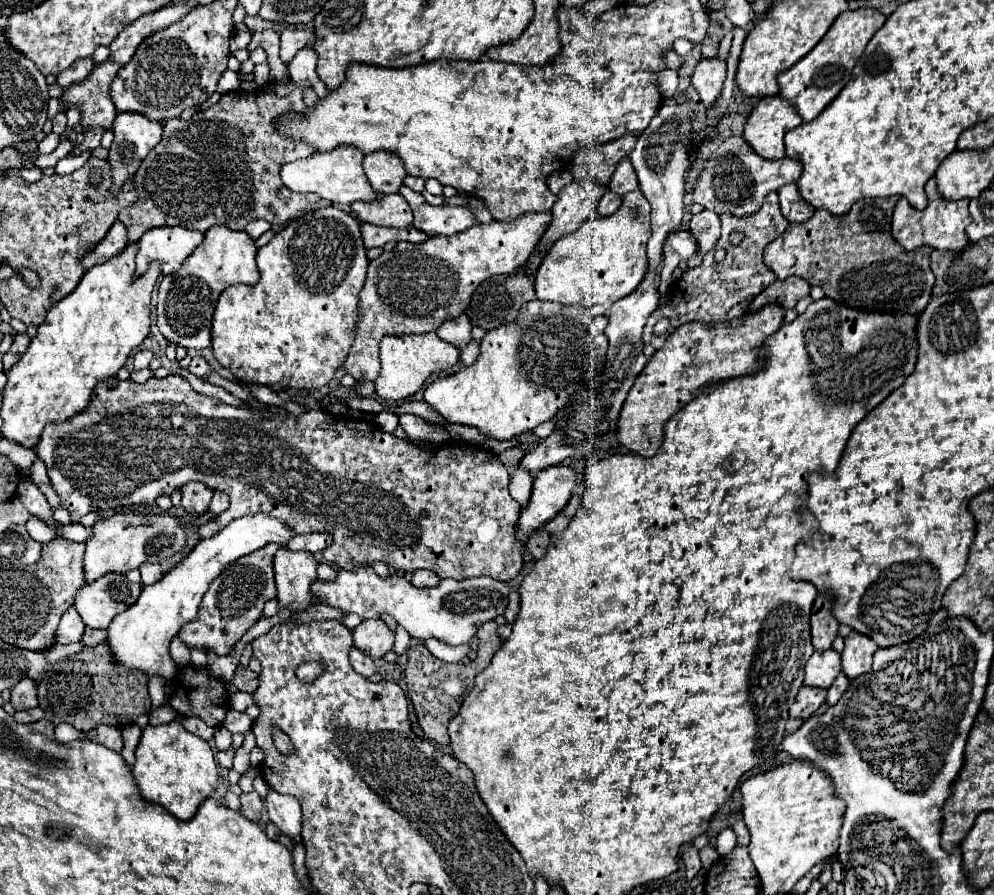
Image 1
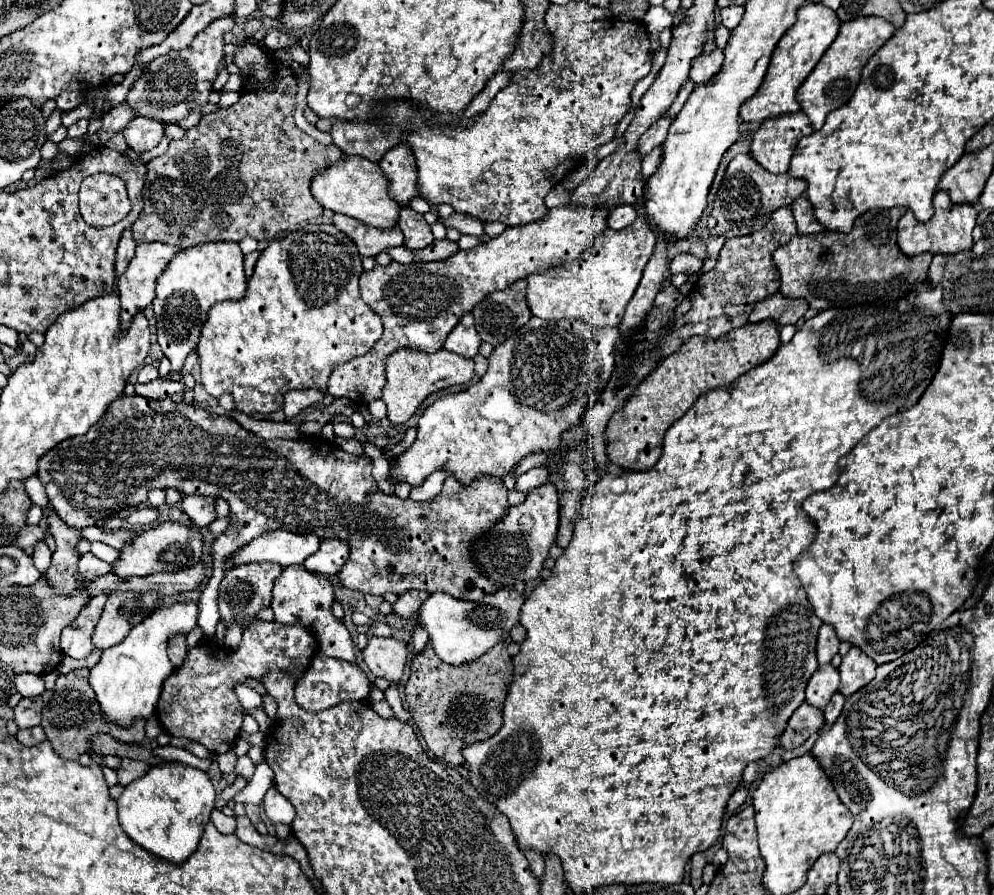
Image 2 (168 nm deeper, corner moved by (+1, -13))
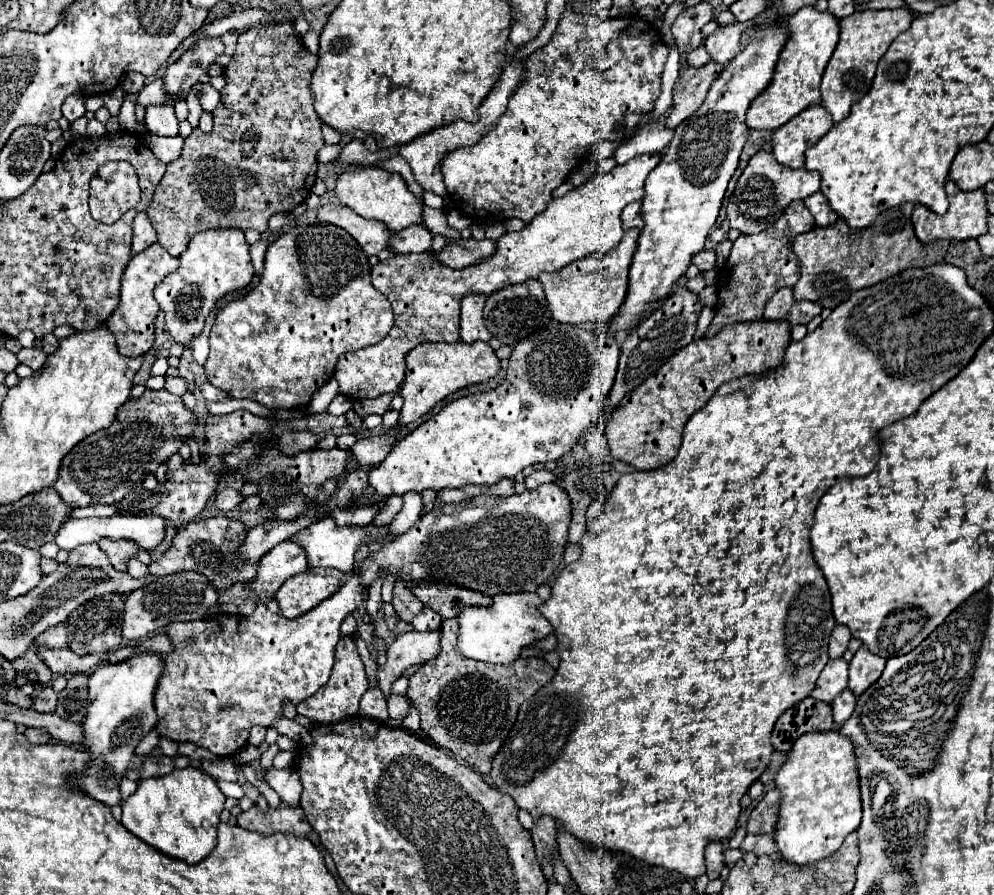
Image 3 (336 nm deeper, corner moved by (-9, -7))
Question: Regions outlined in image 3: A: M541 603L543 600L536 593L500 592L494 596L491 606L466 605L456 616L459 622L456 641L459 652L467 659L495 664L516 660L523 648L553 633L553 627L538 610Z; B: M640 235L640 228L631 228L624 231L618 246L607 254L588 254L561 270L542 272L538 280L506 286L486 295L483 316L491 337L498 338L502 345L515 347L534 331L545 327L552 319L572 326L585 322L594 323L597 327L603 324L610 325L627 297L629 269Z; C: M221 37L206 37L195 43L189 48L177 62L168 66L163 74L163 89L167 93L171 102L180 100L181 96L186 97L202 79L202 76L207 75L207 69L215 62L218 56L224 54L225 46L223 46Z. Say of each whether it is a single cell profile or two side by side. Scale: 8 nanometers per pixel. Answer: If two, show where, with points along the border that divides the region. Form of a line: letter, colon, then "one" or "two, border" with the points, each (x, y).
A: one
B: two, border (539, 279), (547, 310), (552, 318)
C: one

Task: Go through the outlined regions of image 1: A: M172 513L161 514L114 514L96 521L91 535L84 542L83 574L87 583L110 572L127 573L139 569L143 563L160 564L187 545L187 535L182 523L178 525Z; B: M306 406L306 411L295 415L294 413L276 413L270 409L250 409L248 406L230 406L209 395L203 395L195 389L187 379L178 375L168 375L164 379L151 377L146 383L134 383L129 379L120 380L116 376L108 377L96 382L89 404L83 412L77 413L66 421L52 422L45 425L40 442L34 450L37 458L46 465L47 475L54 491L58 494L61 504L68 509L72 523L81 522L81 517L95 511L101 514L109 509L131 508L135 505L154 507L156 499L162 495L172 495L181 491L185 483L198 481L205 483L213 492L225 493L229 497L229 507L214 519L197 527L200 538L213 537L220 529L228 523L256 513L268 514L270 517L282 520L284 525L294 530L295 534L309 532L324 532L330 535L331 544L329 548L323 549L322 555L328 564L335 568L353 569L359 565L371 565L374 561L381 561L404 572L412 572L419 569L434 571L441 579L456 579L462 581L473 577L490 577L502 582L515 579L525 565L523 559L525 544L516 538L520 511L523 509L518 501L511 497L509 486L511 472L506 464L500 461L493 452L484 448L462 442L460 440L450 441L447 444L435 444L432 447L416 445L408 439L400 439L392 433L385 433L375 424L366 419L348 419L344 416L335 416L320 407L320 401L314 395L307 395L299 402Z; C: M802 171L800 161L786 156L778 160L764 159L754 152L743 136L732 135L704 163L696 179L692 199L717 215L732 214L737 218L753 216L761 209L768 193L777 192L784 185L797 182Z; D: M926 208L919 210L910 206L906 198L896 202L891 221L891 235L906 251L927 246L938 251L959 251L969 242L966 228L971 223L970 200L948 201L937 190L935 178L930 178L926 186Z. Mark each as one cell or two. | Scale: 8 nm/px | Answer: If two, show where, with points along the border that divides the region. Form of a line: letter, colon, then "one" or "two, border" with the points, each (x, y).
A: one
B: one
C: one
D: one

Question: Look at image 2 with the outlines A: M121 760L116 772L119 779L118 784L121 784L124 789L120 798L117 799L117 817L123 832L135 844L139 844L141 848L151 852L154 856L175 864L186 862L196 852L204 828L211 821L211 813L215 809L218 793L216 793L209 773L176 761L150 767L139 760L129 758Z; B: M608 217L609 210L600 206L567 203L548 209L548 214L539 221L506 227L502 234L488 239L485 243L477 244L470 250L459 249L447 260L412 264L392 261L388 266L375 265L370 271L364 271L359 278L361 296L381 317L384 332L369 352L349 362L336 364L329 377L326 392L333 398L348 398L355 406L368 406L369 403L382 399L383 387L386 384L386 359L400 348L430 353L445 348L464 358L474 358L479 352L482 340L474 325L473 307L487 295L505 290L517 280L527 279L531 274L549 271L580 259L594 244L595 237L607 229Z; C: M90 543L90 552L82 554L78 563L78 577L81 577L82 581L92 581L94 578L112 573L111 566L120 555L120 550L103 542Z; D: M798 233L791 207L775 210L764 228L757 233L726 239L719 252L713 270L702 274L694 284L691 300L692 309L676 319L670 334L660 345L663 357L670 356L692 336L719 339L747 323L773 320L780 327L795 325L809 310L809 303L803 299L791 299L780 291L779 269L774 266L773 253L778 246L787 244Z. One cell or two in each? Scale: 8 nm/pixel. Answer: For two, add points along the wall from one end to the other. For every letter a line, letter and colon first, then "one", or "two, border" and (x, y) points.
A: two, border (150, 768), (137, 779), (124, 787)
B: two, border (471, 311), (467, 311), (454, 325), (445, 338), (444, 347)
C: two, border (90, 552), (103, 559), (110, 566)
D: two, border (779, 291), (777, 290), (761, 299), (752, 308), (747, 319), (748, 322)

